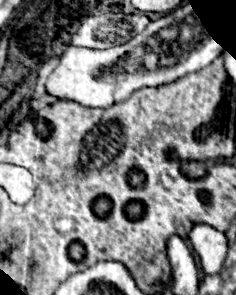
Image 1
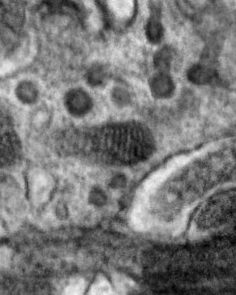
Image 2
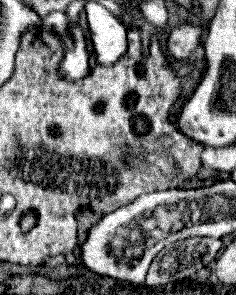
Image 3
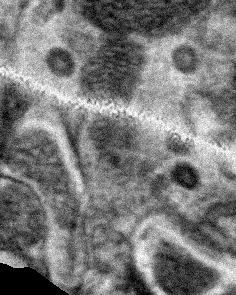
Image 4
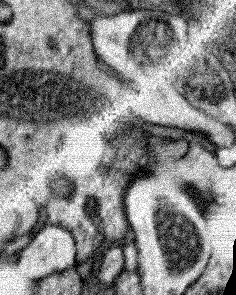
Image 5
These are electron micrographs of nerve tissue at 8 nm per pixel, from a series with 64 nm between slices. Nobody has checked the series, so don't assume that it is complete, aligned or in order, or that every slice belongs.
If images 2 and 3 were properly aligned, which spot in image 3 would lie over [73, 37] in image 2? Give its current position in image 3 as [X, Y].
[59, 64]

